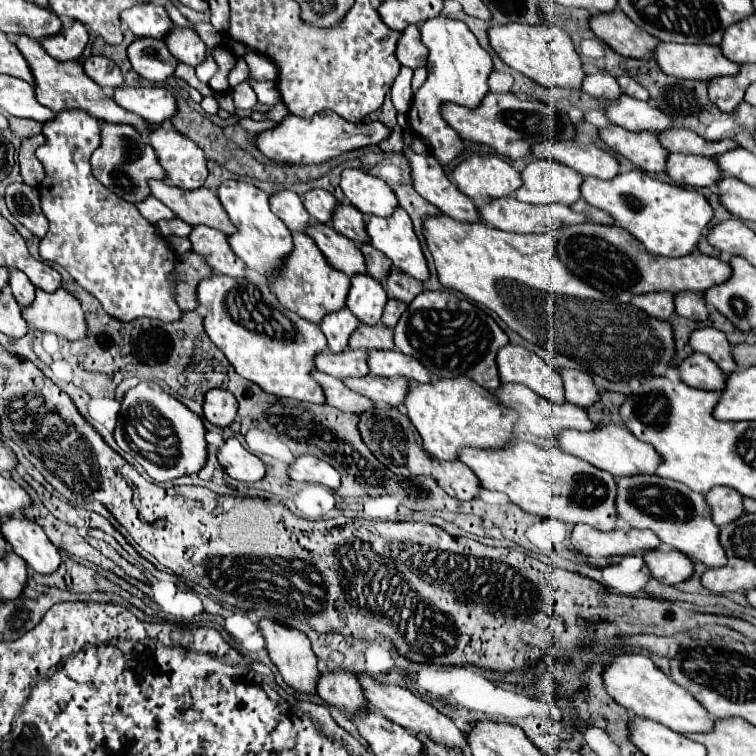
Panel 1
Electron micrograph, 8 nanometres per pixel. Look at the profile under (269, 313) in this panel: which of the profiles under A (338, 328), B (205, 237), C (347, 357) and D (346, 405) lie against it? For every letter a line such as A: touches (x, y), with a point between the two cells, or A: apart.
A: touches (324, 337)
B: touches (229, 275)
C: touches (316, 356)
D: touches (320, 385)

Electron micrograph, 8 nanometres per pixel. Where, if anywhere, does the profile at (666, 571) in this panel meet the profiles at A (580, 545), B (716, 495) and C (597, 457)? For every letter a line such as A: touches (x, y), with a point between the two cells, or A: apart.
A: touches (653, 550)
B: apart
C: apart

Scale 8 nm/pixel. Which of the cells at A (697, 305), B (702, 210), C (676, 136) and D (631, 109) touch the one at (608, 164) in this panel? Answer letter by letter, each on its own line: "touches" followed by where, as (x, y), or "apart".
A: apart
B: touches (602, 178)
C: apart
D: apart

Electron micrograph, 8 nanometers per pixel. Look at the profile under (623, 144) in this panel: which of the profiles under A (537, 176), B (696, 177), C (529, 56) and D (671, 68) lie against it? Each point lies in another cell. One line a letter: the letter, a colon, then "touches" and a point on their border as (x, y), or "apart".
A: apart
B: touches (666, 161)
C: apart
D: apart

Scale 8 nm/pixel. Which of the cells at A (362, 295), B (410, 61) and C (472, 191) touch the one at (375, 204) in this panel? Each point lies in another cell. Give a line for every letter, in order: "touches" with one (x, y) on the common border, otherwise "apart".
A: apart
B: apart
C: apart

